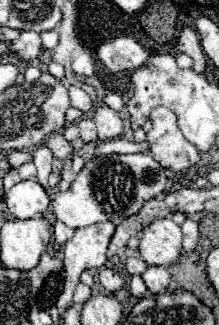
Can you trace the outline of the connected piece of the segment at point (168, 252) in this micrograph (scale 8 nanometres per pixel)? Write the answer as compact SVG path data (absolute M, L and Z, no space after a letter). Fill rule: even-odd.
M156 219L144 231L140 239L140 257L148 265L176 265L182 255L182 231L172 219Z

